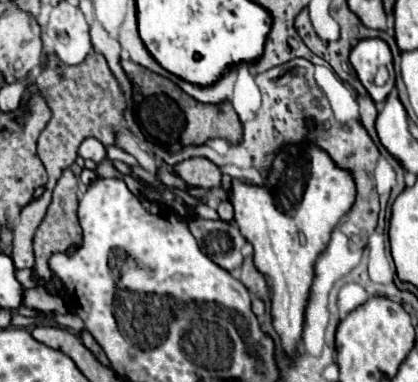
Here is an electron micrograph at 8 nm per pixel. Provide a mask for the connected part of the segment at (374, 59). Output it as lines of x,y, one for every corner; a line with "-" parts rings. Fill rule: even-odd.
378,37
360,39
350,51
350,63
356,69
356,75
362,81
362,85
366,87
366,91
370,93
370,97
376,103
382,103
394,87
394,65
392,65
392,53
390,53
388,43
-
380,65
386,65
390,71
390,79
386,81
384,87
378,87
374,83
374,75

